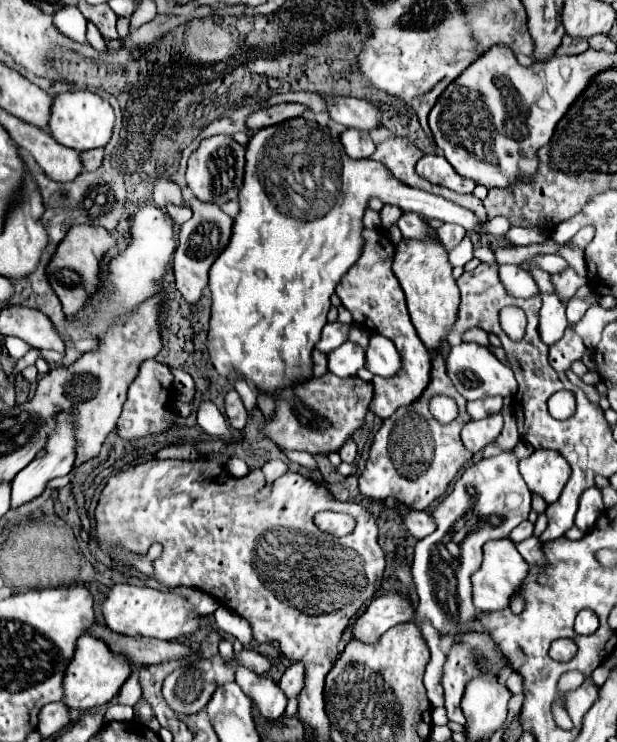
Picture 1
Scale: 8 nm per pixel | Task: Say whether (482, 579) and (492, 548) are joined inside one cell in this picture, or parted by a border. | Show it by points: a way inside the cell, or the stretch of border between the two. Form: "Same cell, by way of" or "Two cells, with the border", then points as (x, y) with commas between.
Same cell, by way of (493, 566)

